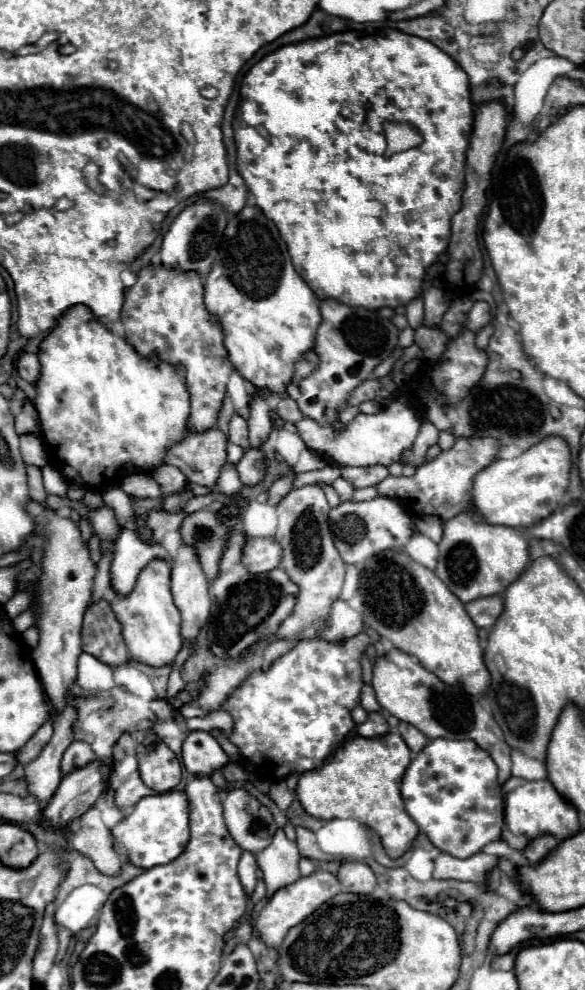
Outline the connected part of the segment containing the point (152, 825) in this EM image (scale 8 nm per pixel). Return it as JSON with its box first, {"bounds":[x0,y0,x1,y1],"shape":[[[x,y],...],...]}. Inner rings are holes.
{"bounds":[112,790,190,868],"shape":[[[170,790],[164,794],[152,794],[142,798],[132,808],[132,812],[114,826],[112,834],[116,836],[116,842],[120,842],[126,848],[126,858],[132,864],[140,868],[168,864],[182,854],[182,850],[190,840],[188,812],[190,812],[190,804],[188,804],[186,792]]]}

